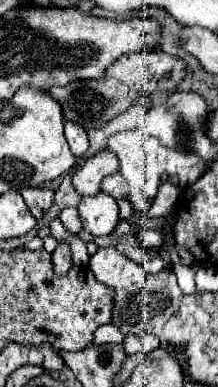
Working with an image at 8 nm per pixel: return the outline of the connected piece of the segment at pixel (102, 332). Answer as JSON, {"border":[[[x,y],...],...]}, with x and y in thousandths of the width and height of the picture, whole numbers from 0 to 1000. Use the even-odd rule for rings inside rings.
{"border":[[[509,835],[445,845],[445,855],[427,860],[427,891],[482,891],[482,886],[555,886],[564,866],[555,855],[537,855],[537,845],[518,845]]]}

